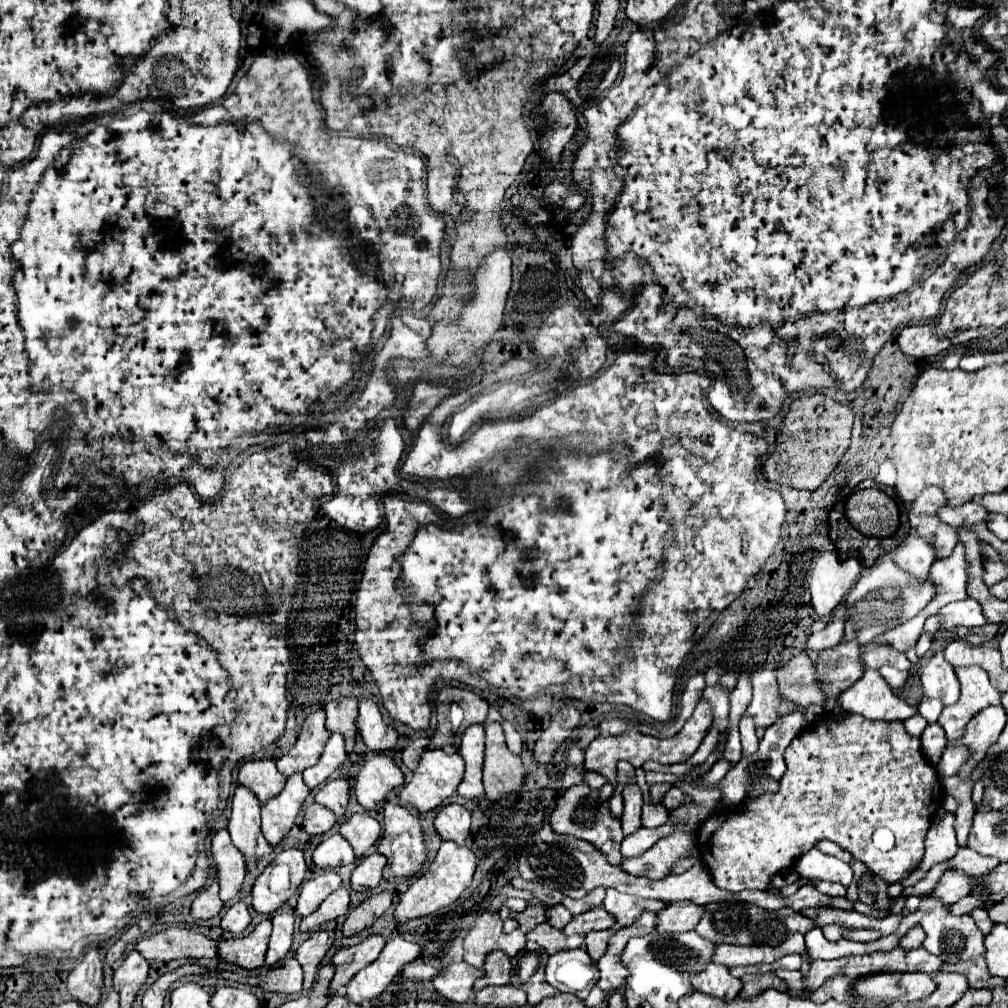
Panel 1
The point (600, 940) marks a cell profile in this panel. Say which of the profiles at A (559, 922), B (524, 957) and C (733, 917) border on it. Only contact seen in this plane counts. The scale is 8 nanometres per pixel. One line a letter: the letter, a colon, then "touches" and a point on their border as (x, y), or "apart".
A: apart
B: apart
C: apart

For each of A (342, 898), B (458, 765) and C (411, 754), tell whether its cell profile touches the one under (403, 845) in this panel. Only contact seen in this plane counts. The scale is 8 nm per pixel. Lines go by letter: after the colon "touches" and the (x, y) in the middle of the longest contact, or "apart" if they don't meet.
A: apart
B: touches (406, 805)
C: apart

